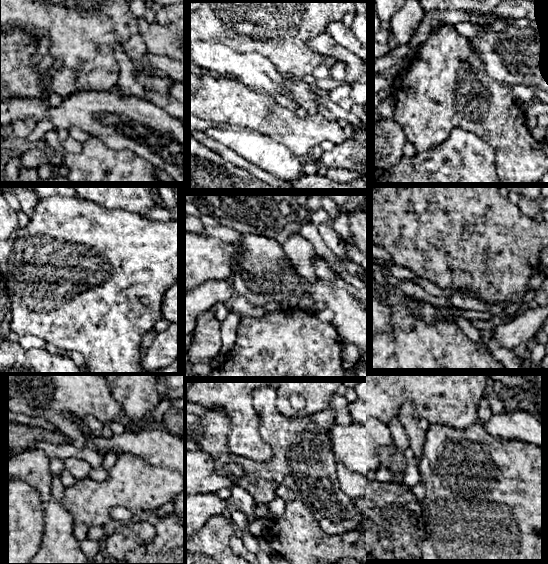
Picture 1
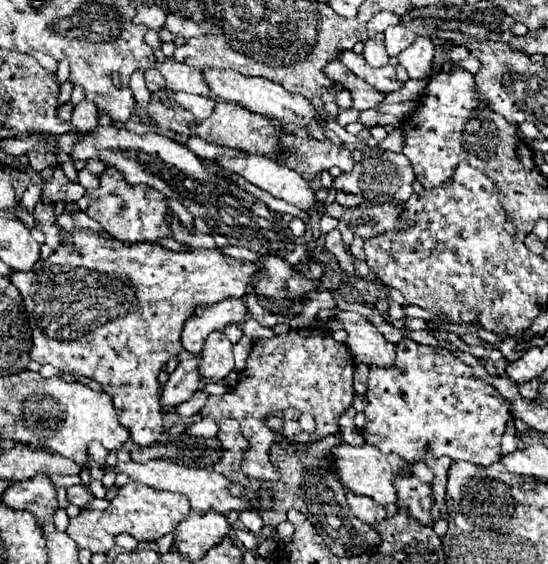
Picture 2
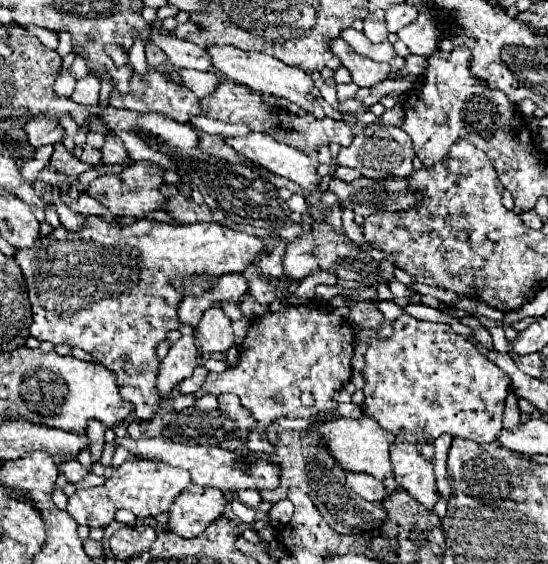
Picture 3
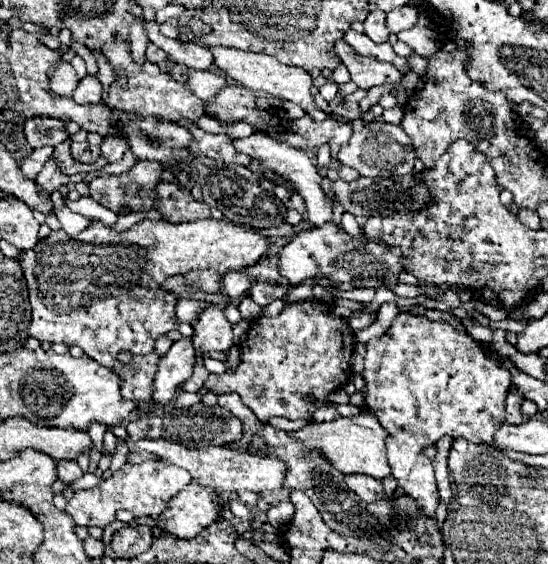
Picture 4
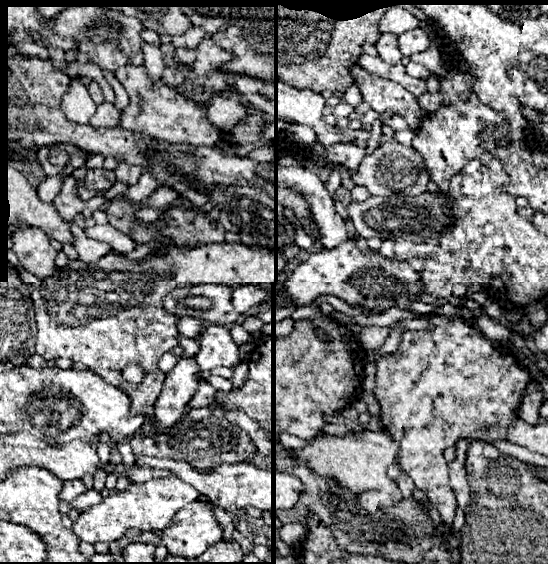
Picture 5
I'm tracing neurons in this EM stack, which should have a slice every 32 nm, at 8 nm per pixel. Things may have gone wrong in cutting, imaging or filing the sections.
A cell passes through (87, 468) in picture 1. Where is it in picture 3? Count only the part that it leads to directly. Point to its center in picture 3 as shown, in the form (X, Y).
(73, 470)

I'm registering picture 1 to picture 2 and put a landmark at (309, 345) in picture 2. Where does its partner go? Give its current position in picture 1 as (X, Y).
(297, 325)

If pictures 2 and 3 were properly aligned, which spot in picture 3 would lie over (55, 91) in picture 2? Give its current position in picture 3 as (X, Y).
(55, 67)

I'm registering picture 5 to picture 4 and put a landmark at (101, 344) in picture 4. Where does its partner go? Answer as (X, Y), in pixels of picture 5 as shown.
(107, 361)

